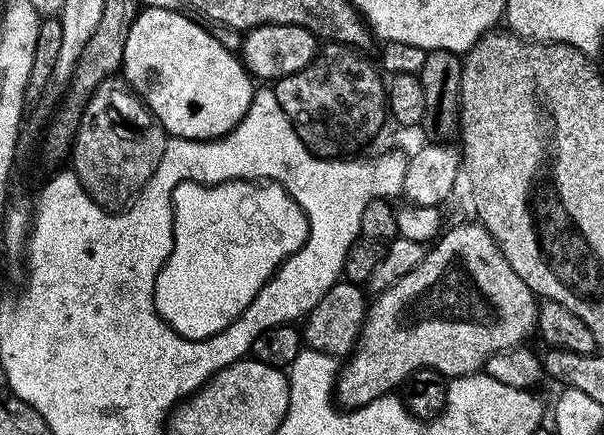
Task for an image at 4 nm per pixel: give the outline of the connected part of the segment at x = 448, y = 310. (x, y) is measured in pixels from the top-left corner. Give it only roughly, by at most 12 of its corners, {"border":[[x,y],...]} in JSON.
{"border":[[482,224],[371,302],[334,397],[479,373],[538,298]]}

